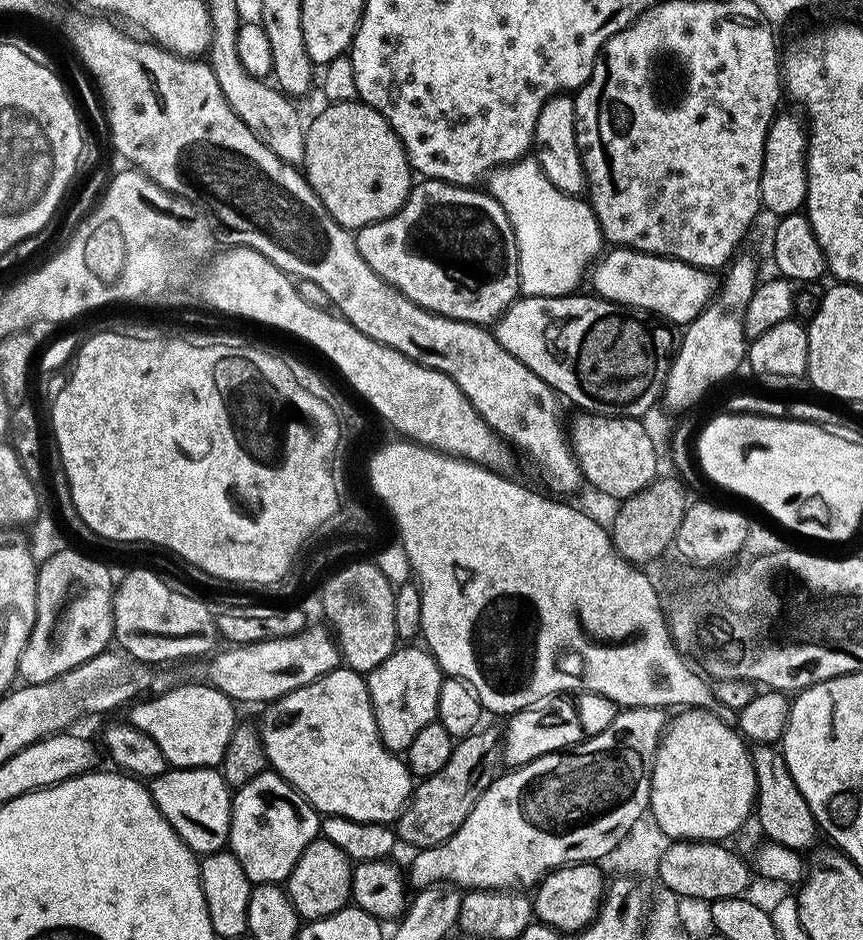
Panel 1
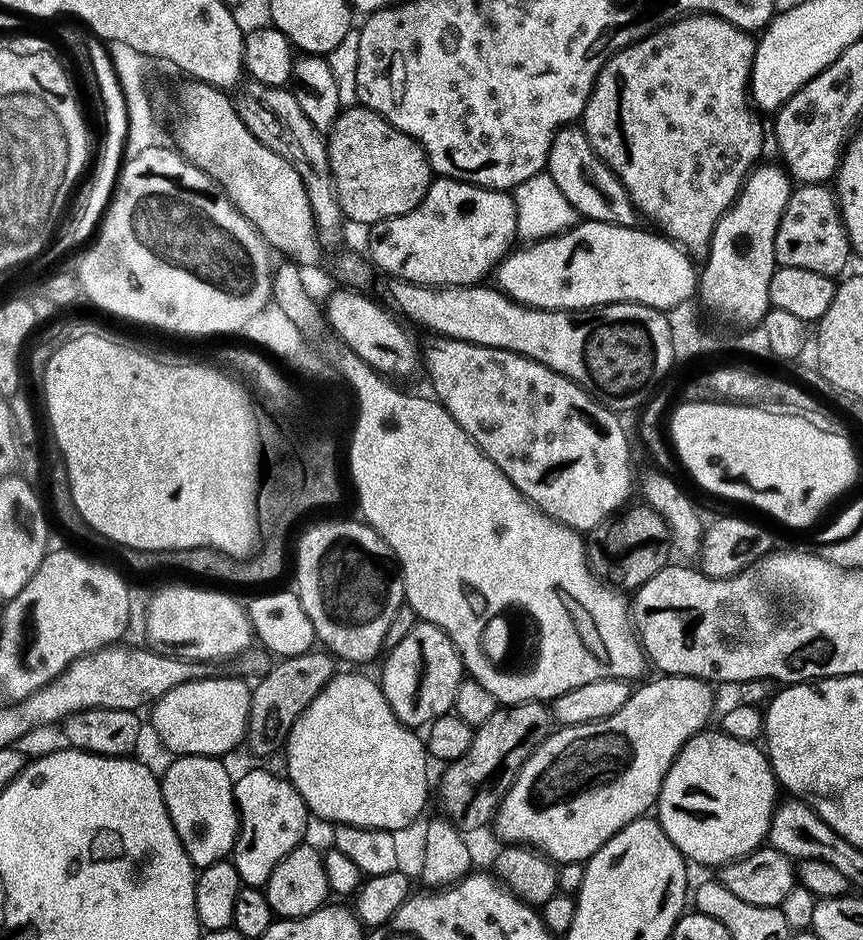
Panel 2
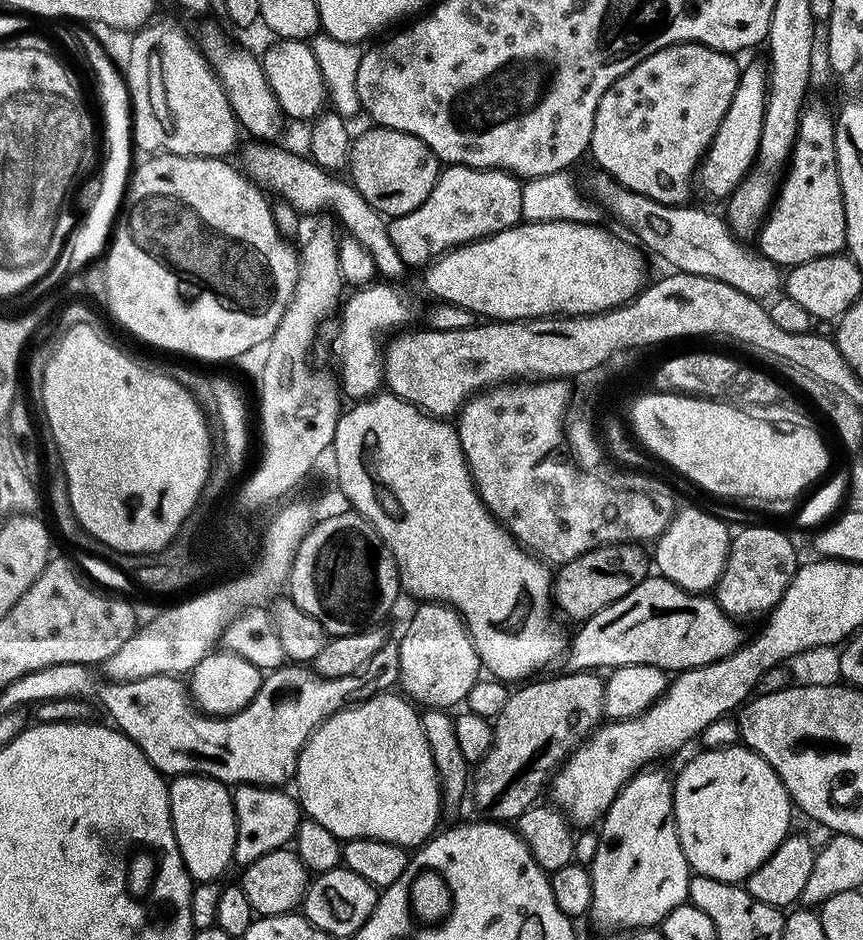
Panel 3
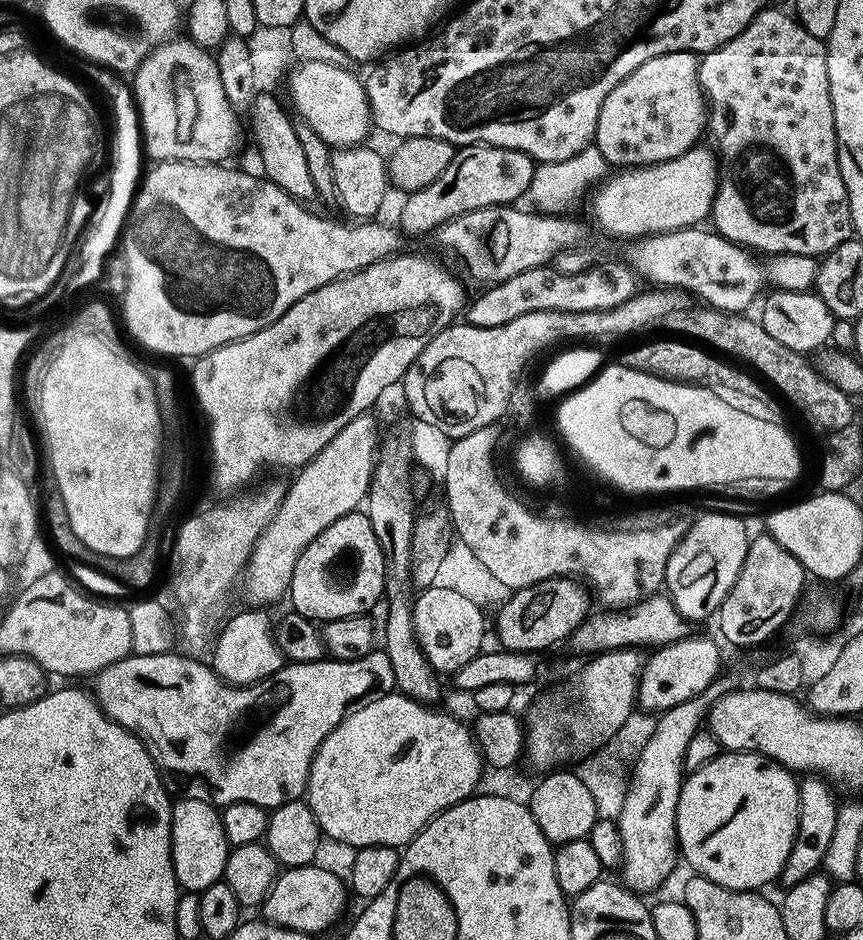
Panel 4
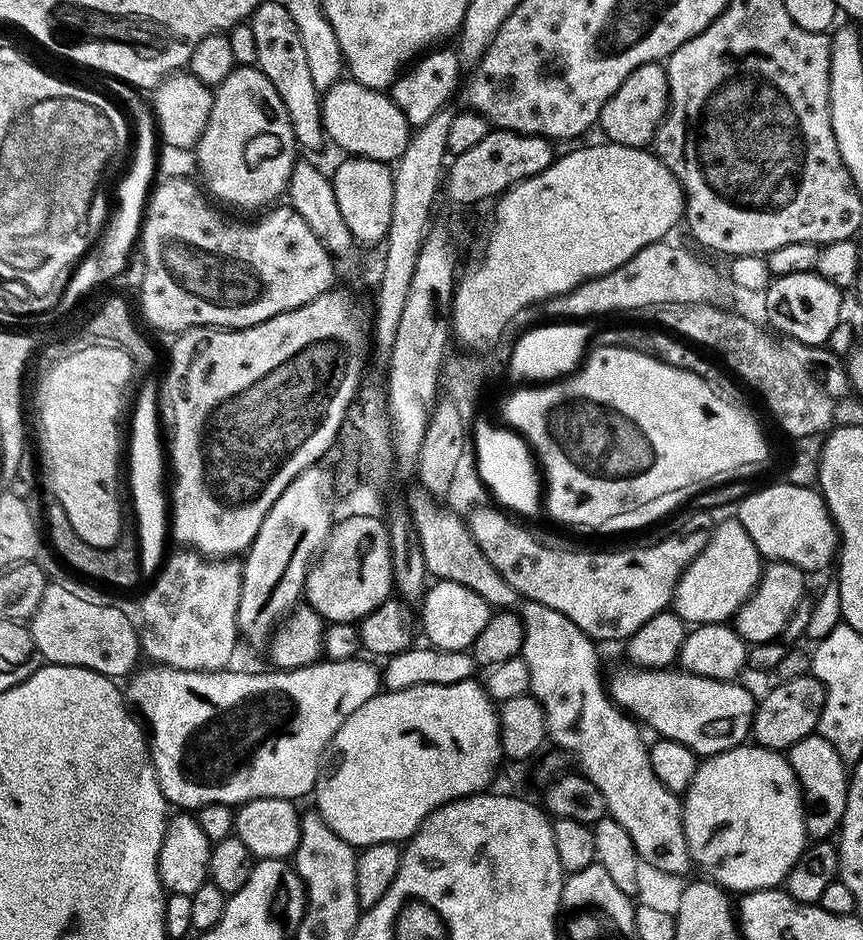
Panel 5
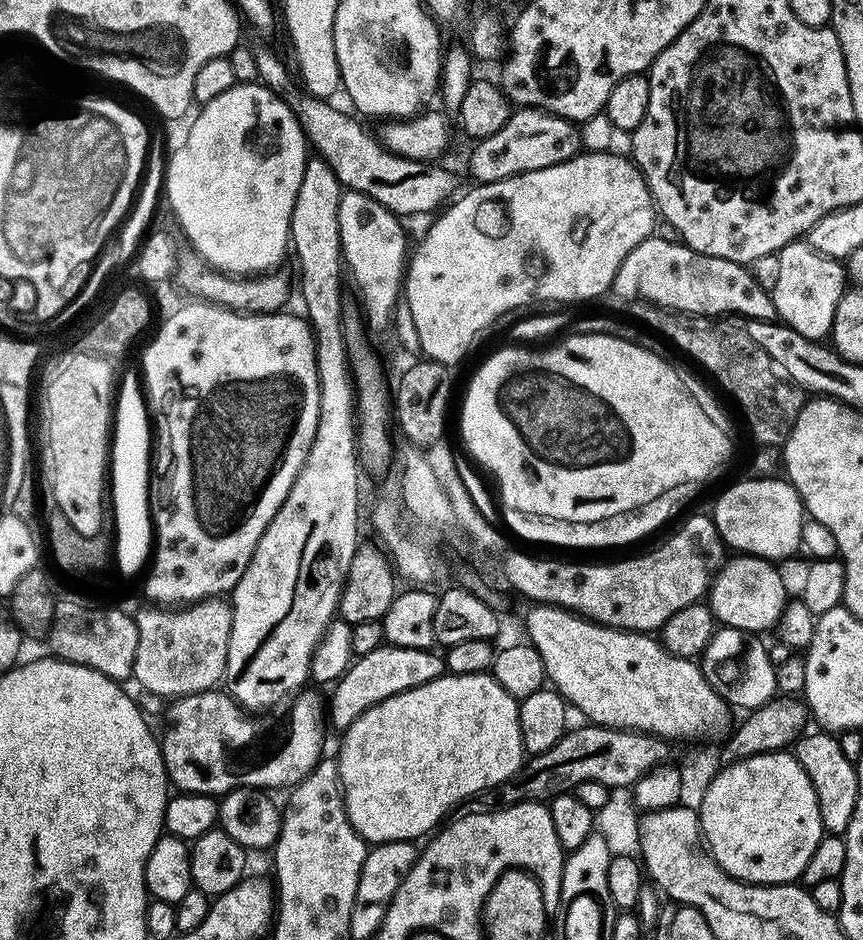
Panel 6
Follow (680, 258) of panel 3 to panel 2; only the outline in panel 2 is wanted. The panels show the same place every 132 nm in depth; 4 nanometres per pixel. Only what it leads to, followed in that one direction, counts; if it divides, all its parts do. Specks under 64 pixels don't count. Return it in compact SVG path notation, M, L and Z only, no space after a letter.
M583 127L560 128L558 134L554 134L546 172L554 180L566 201L570 202L570 206L583 219L622 226L633 226L637 223L638 213L632 205L630 194L610 170L610 166L605 164L604 159L594 150Z

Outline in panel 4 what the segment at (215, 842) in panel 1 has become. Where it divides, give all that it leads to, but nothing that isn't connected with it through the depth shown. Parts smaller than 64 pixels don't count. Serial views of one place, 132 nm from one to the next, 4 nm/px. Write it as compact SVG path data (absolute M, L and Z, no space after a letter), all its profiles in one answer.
M185 795L180 799L172 805L172 865L181 889L185 893L199 894L206 886L223 880L230 845L217 805L199 800L197 796Z

